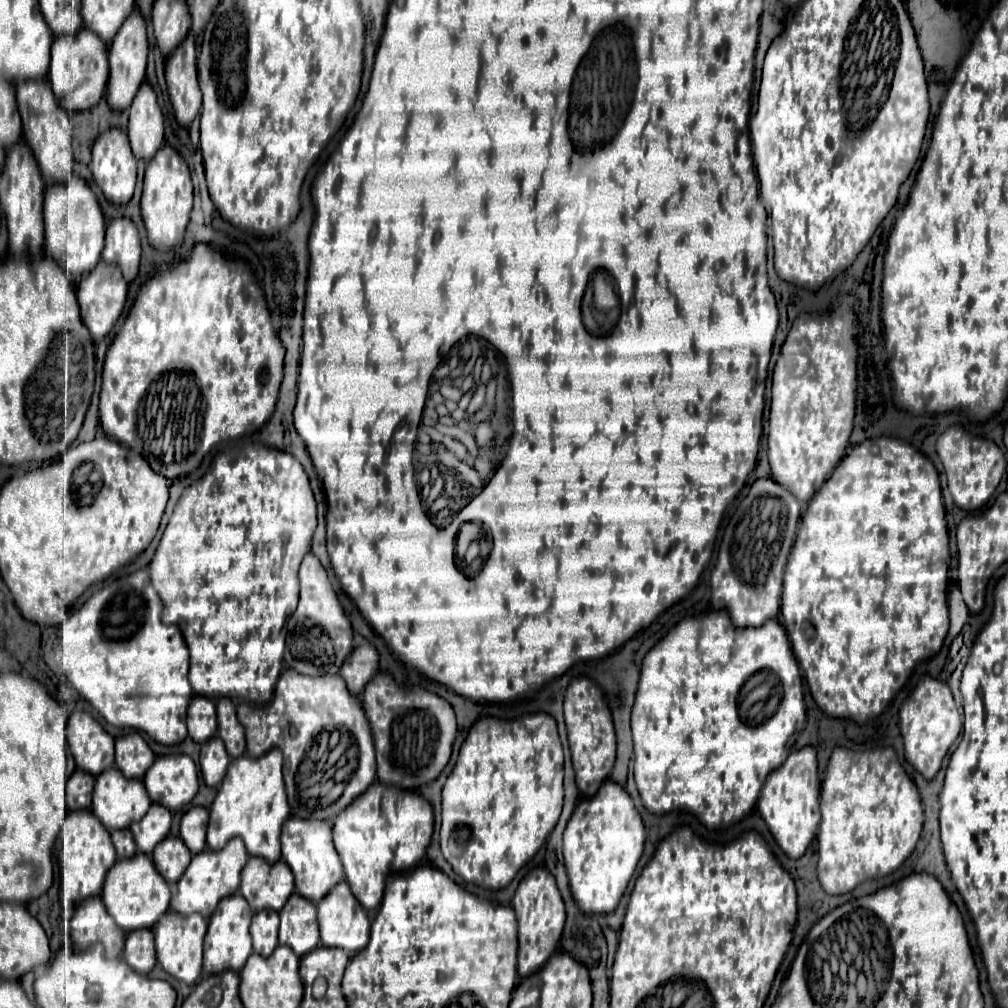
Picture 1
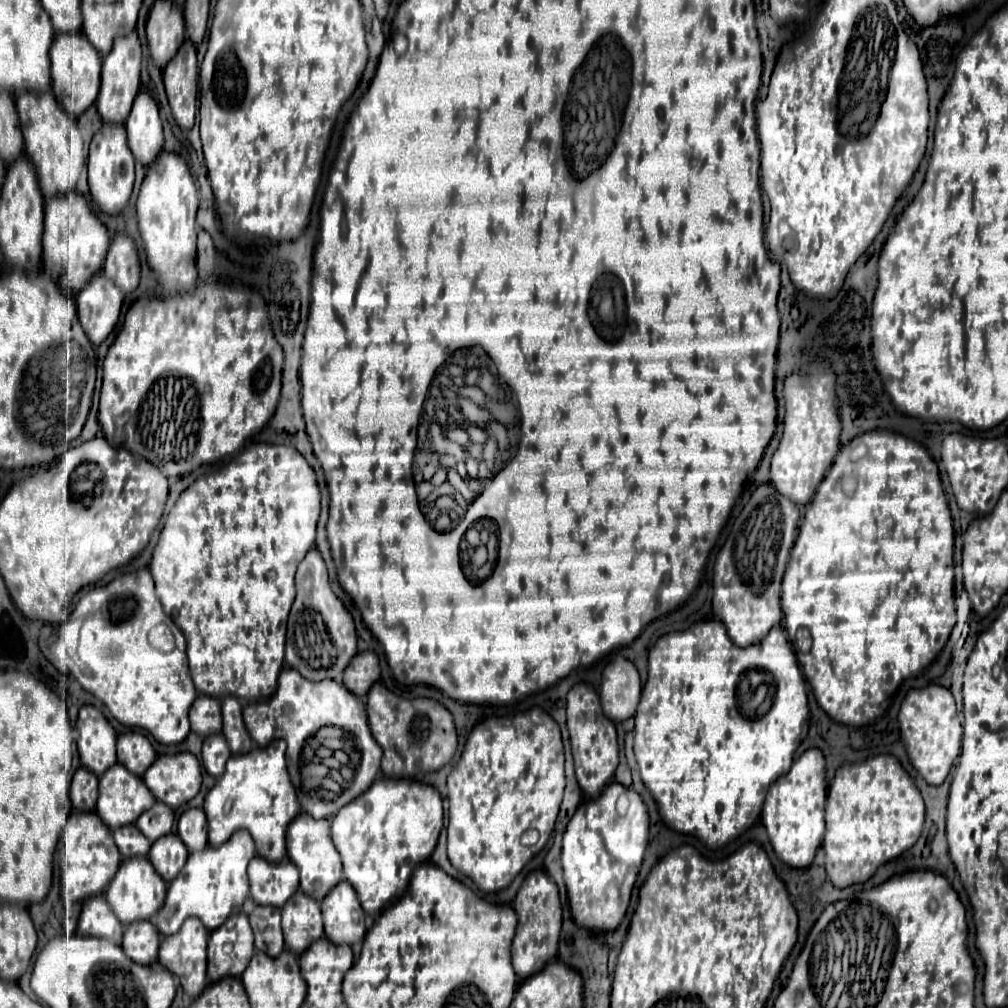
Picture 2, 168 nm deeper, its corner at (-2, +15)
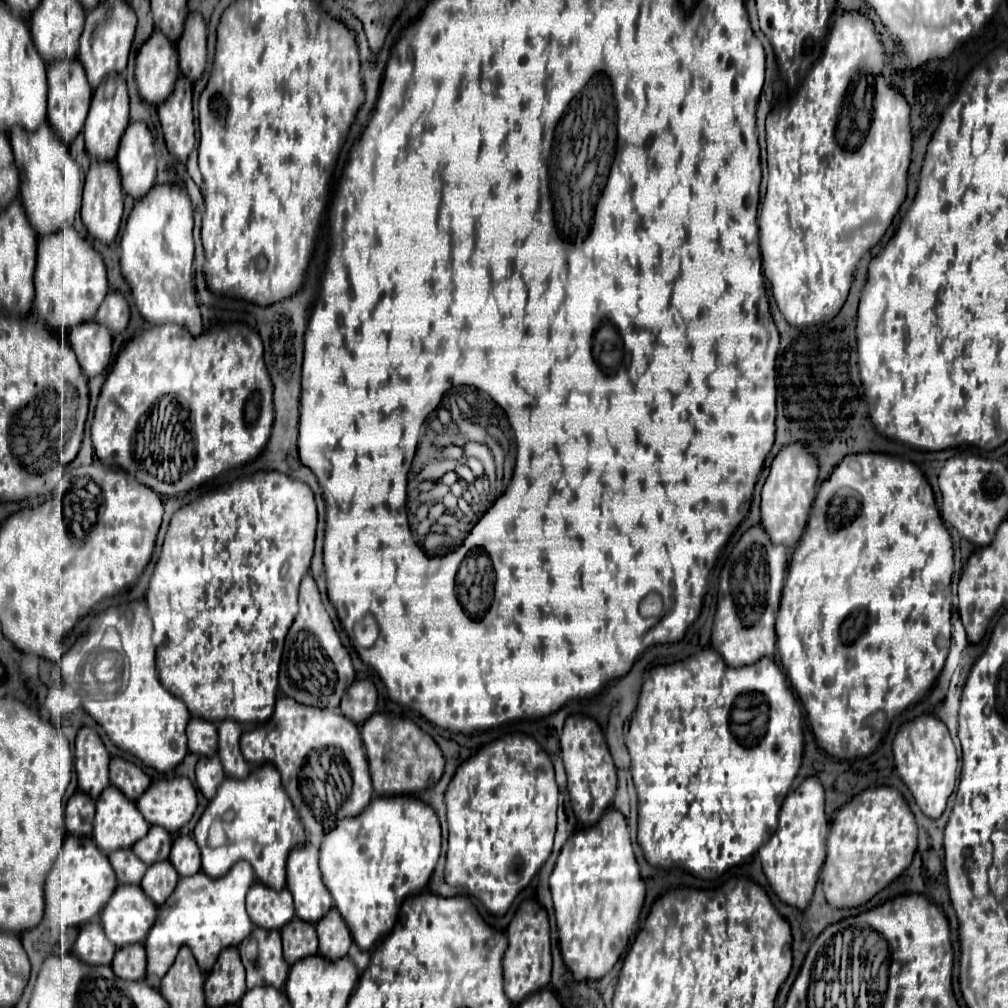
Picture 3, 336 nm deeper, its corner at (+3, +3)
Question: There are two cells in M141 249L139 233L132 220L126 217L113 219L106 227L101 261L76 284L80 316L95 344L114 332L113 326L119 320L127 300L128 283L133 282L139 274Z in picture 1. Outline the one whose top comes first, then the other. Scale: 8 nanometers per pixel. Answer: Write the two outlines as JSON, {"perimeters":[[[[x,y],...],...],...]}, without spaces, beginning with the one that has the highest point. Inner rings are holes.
{"perimeters":[[[[129,218],[113,219],[106,227],[101,259],[119,268],[128,283],[133,282],[139,274],[141,249],[138,230]]],[[[102,259],[91,273],[87,273],[87,277],[76,284],[76,300],[79,304],[80,316],[95,344],[114,332],[113,326],[119,320],[127,300],[127,288],[128,282],[121,275],[119,268],[106,264]]]]}

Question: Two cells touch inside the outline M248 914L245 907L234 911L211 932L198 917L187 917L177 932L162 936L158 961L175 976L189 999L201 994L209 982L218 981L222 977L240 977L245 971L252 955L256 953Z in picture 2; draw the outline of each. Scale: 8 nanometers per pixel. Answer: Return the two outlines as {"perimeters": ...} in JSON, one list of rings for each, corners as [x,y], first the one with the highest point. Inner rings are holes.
{"perimeters":[[[[243,907],[209,932],[207,942],[207,976],[209,982],[222,977],[240,977],[256,953],[249,911]]],[[[187,917],[177,932],[162,936],[158,950],[158,961],[177,979],[178,985],[188,994],[189,999],[202,993],[209,983],[207,976],[207,942],[209,931],[198,917]]]]}

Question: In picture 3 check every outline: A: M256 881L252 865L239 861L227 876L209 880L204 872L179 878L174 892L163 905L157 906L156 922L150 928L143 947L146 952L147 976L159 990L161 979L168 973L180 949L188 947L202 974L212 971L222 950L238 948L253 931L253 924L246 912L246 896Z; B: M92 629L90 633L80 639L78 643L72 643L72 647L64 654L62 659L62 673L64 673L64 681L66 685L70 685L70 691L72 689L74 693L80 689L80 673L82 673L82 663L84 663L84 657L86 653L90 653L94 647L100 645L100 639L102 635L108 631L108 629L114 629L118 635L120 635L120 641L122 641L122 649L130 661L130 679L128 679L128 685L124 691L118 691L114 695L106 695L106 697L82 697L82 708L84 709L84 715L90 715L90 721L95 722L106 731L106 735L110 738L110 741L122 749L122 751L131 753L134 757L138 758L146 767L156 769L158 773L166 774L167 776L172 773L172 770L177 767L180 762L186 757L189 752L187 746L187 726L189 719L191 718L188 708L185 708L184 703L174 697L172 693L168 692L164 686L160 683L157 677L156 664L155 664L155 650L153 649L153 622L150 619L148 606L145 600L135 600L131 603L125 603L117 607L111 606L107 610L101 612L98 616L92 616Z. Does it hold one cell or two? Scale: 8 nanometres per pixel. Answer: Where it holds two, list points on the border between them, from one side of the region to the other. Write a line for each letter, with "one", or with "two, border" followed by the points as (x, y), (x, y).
A: one
B: one

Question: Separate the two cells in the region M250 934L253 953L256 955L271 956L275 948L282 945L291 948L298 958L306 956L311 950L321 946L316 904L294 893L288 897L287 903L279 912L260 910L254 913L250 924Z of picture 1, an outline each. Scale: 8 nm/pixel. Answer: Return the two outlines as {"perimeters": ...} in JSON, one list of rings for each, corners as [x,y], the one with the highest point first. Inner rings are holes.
{"perimeters":[[[[294,893],[278,913],[278,945],[291,948],[298,958],[321,946],[316,904]]],[[[260,910],[251,919],[250,934],[252,936],[253,953],[261,956],[271,956],[278,948],[278,928],[280,916],[272,910]]]]}

